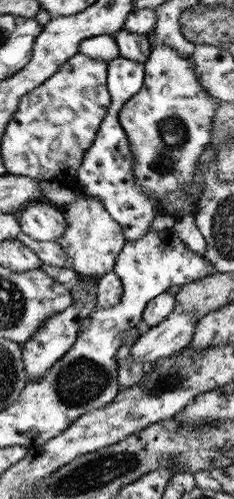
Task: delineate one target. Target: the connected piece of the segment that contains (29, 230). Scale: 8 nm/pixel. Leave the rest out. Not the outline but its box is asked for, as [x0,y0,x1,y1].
[17,202,66,241]

